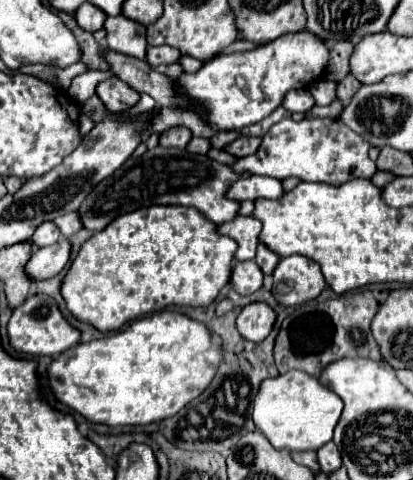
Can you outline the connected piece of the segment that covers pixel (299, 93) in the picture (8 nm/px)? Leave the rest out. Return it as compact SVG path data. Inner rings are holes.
M294 89L286 93L282 107L290 113L306 113L314 107L314 97L308 89Z

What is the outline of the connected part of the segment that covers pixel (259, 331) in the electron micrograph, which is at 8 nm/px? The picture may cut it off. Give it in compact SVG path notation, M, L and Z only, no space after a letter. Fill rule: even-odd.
M258 301L258 303L246 305L240 311L236 325L238 325L238 331L244 339L258 343L258 341L266 339L274 321L276 321L276 313L272 311L272 307Z

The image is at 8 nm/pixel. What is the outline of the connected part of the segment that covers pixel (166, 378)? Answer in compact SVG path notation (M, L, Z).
M152 313L108 337L66 349L48 369L50 387L58 401L94 423L116 427L162 421L202 395L214 379L222 347L212 337L204 323L184 313Z

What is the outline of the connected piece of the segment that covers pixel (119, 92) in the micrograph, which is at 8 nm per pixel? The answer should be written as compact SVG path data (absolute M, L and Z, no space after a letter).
M116 77L102 81L98 85L96 93L98 93L98 97L102 99L102 103L106 105L106 109L110 113L124 113L124 111L128 111L130 107L136 105L136 101L140 97L138 91L134 91L128 83L122 83Z

